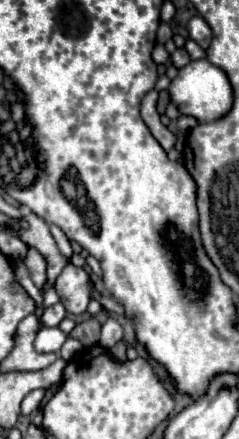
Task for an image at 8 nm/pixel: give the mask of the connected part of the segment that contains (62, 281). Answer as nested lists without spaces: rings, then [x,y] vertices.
[[[74,264],[66,266],[62,270],[62,274],[56,278],[54,288],[56,288],[66,312],[70,312],[70,314],[84,314],[86,312],[86,306],[92,298],[90,296],[92,280],[84,268],[78,268]]]

